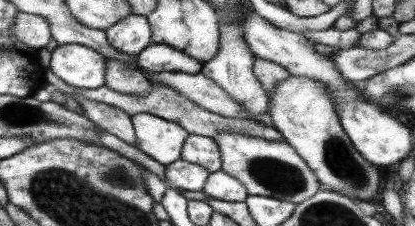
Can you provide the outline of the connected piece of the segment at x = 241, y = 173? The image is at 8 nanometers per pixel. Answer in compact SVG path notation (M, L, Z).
M219 132L213 139L221 153L223 172L239 180L249 195L261 194L298 205L323 188L309 165L288 142L271 142L259 136L233 132Z

